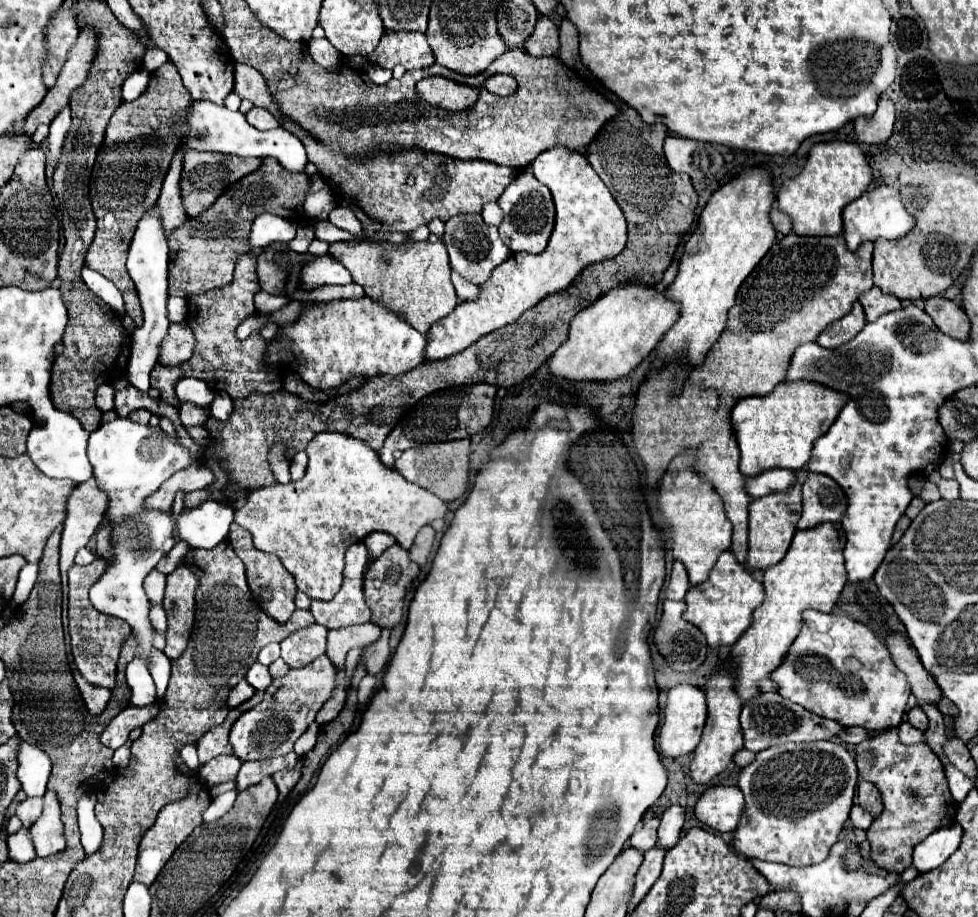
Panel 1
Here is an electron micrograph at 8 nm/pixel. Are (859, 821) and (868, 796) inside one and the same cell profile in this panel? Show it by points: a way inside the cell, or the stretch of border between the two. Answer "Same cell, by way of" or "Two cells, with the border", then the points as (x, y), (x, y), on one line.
Two cells, with the border (855, 802), (858, 802), (863, 808), (866, 808), (874, 816), (874, 818)

